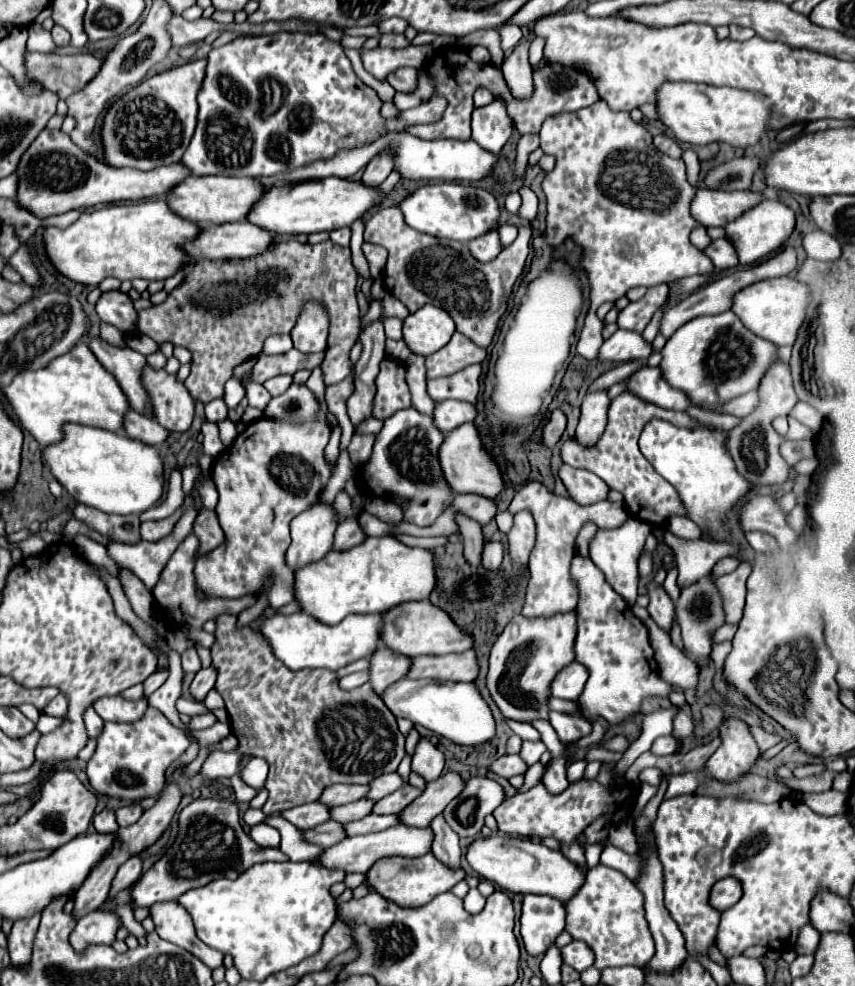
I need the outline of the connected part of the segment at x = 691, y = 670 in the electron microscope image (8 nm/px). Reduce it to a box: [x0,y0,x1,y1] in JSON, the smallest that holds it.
[644,619,698,687]

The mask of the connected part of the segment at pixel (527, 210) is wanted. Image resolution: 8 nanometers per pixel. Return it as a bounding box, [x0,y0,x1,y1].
[518,187,538,221]

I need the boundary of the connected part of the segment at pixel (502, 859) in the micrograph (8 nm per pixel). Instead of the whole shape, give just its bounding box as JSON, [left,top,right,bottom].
[466,833,586,901]

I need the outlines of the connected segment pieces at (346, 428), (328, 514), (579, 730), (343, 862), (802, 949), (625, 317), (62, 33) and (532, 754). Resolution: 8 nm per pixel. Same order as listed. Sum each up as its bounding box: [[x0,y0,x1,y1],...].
[[326,375,354,449],[286,503,338,569],[550,711,592,745],[314,825,434,873],[796,927,820,955],[616,284,668,333],[52,25,70,47],[520,741,546,765]]

